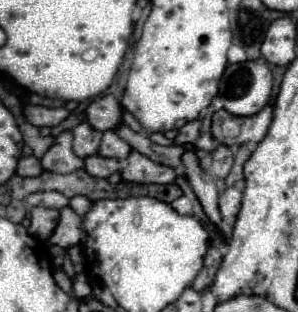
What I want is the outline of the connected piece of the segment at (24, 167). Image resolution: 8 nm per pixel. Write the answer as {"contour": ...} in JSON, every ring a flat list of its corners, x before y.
{"contour":[[33,155,19,159,17,175,21,175,21,177,37,177,37,175,41,175,41,171,43,171,43,167]]}

